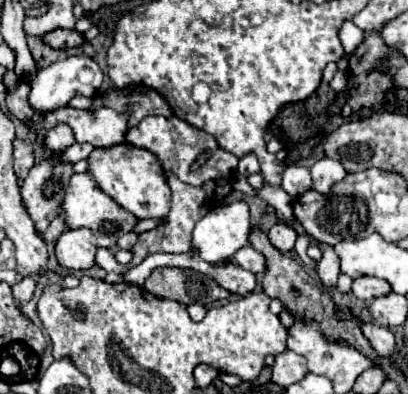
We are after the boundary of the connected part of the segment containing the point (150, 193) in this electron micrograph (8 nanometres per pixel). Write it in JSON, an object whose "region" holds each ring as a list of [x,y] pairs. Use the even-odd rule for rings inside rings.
{"region":[[[120,143],[116,147],[94,149],[88,157],[88,163],[88,171],[94,175],[100,189],[138,219],[168,215],[172,205],[172,191],[168,187],[168,181],[164,179],[162,163],[150,151],[132,147],[130,143]]]}

